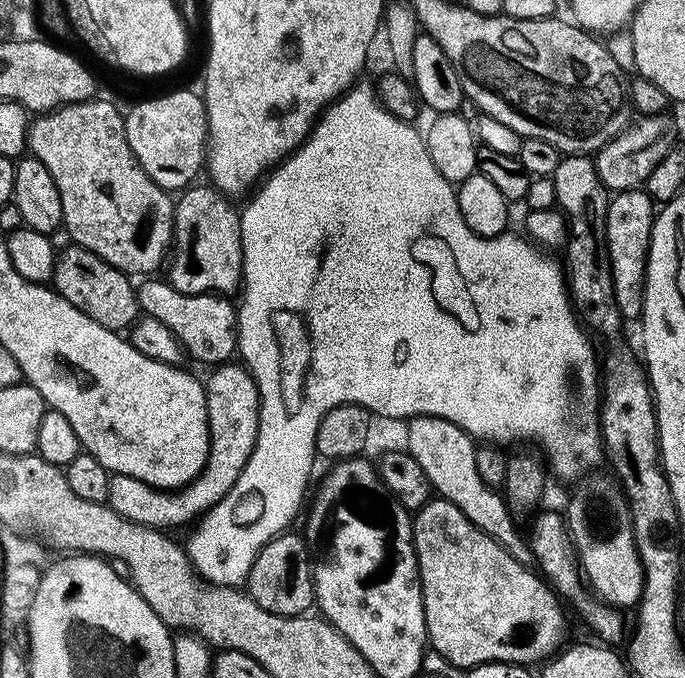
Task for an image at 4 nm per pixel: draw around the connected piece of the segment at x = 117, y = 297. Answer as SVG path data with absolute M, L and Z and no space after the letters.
M79 246L67 247L56 252L51 287L59 296L66 298L70 306L78 306L82 314L94 318L94 322L106 326L111 332L120 334L125 331L123 328L131 329L141 315L133 277L90 250Z

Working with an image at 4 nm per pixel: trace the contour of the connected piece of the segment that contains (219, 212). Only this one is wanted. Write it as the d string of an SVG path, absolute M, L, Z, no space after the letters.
M189 186L179 193L172 214L172 246L170 259L167 261L166 279L174 286L174 290L186 294L198 294L209 291L213 294L232 294L242 284L242 250L240 249L240 230L234 226L233 202L215 187L196 188Z

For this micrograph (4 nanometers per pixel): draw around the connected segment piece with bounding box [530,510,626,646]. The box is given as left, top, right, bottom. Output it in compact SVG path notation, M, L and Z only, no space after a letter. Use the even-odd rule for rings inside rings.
M544 510L531 521L530 525L532 525L530 547L539 575L547 581L552 591L571 611L573 608L584 619L585 626L600 639L597 641L608 646L616 646L620 639L621 643L626 636L626 628L624 632L625 613L613 605L605 604L586 587L585 581L582 579L582 569L576 558L576 546L572 543L572 535L568 533L565 517L561 513L559 516L556 512Z

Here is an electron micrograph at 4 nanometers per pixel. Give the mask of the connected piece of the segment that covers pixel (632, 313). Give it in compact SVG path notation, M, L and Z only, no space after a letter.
M642 188L619 191L608 204L607 250L614 282L615 302L621 317L636 321L643 315L645 262L648 260L649 235L655 220L656 204Z

